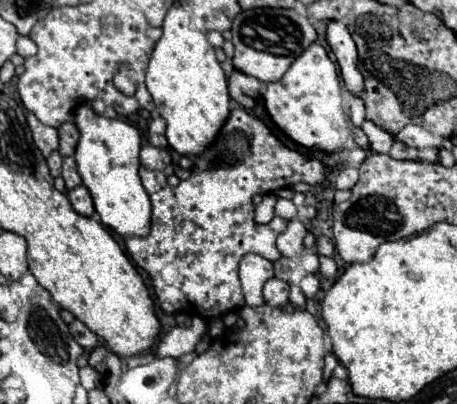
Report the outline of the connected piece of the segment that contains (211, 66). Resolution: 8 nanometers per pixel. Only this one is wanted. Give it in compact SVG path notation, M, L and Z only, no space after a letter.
M172 6L166 12L162 24L162 38L156 42L148 70L146 70L146 88L156 102L162 118L166 120L166 138L170 146L180 154L200 154L216 136L220 126L230 114L230 96L228 93L227 77L222 70L222 64L216 58L214 48L208 44L206 36L198 30L190 28L190 16L181 6Z

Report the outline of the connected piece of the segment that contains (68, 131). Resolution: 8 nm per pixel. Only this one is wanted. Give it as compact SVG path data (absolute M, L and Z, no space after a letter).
M66 120L66 124L62 124L58 128L58 134L60 134L60 148L58 148L58 152L62 156L72 156L74 148L76 148L76 142L78 142L76 124L72 120Z

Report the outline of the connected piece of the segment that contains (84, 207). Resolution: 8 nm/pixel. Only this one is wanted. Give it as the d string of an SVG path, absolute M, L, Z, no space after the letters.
M80 184L78 188L72 188L72 190L68 192L68 198L70 198L74 210L80 212L82 216L92 216L92 214L96 212L96 210L94 210L92 196L90 196L90 190L88 190L84 184Z

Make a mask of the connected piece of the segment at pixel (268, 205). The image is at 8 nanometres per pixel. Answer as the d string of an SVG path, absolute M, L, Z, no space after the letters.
M264 194L262 202L254 210L254 220L258 224L268 224L274 218L274 204L276 204L274 194Z

